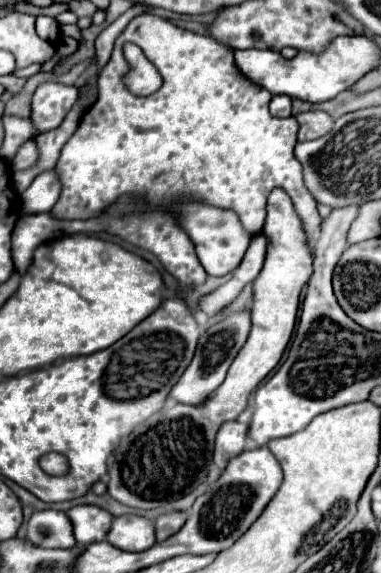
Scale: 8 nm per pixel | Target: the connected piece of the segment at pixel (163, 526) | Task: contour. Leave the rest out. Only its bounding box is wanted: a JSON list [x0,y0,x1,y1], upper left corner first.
[156,512,188,540]

